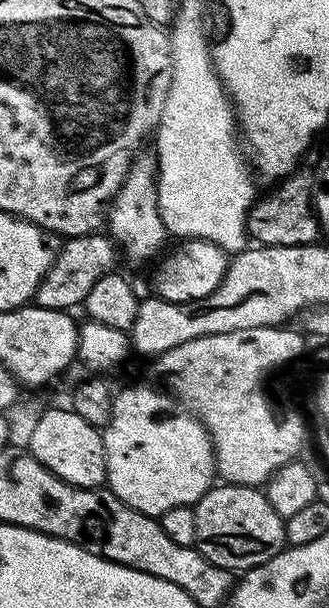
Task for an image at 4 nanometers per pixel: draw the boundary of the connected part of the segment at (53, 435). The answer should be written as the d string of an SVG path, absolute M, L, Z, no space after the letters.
M69 407L50 408L30 432L30 455L35 456L52 474L81 488L100 488L106 484L106 455L102 432L93 428Z

